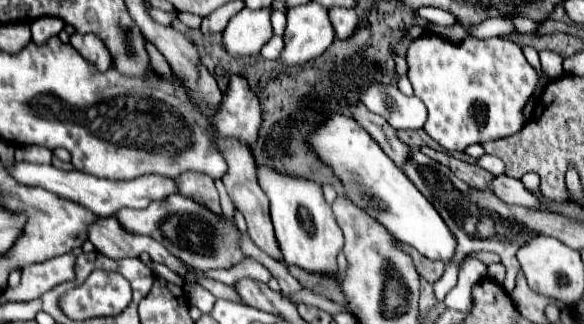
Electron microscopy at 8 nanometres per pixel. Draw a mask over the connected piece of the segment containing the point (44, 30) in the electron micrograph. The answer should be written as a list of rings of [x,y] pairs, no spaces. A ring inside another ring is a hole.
[[[38,18],[36,22],[30,22],[30,30],[32,30],[32,40],[36,44],[44,44],[48,38],[58,36],[58,32],[64,28],[64,22],[56,20],[56,18]]]

